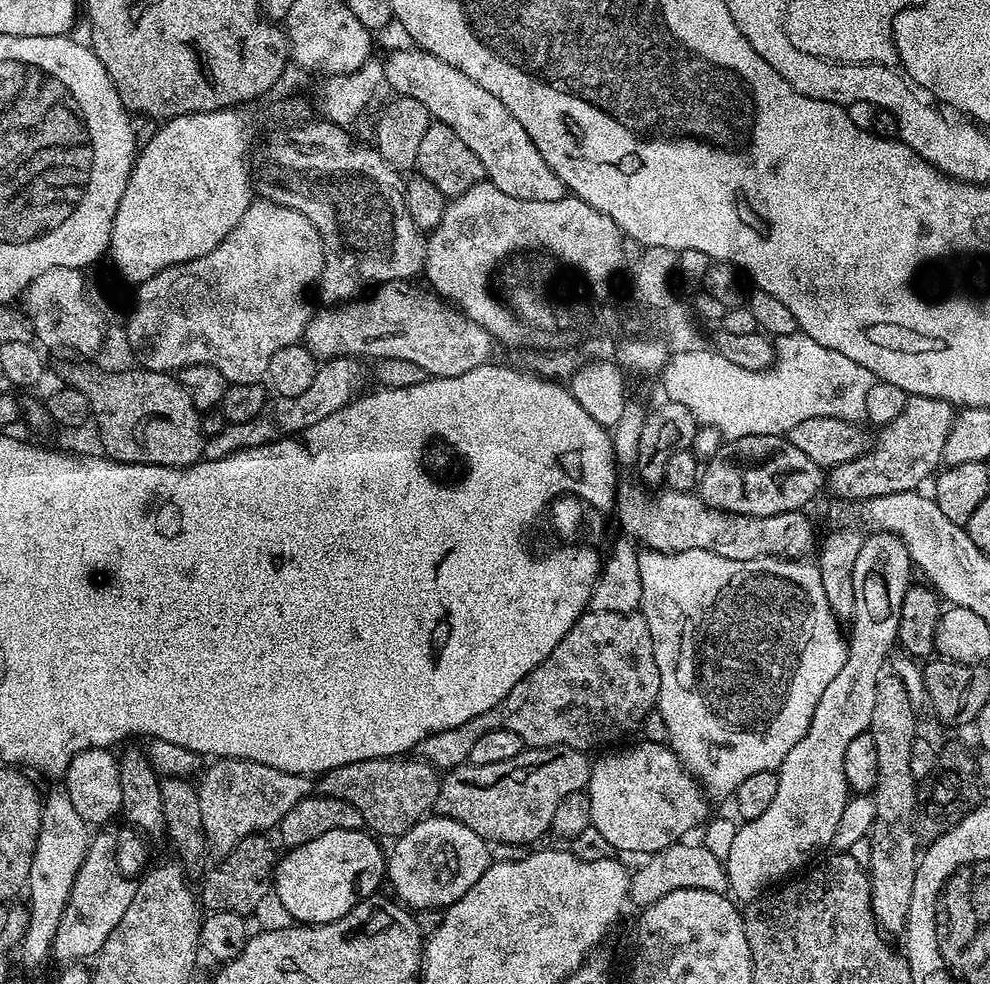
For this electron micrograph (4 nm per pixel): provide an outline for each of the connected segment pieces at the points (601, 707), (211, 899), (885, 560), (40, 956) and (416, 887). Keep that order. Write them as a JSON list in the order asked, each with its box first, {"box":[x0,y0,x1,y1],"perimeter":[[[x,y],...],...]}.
[{"box":[418,610,660,770],"perimeter":[[[585,610],[566,630],[566,638],[554,646],[554,650],[541,664],[534,666],[498,706],[490,706],[486,714],[478,714],[478,718],[470,718],[470,722],[462,722],[462,726],[442,730],[438,734],[429,734],[422,738],[418,746],[419,759],[425,760],[437,770],[456,768],[467,764],[470,750],[482,734],[490,734],[490,730],[510,730],[518,734],[522,742],[529,748],[549,748],[550,746],[570,746],[579,752],[591,753],[591,748],[607,749],[616,746],[623,736],[639,729],[657,707],[660,698],[660,675],[658,662],[654,658],[654,642],[650,638],[650,626],[646,626],[643,615],[639,611],[630,613],[606,613]]]},{"box":[202,834,278,917],"perimeter":[[[253,834],[242,838],[242,842],[238,842],[238,846],[234,846],[234,850],[230,850],[227,856],[219,861],[217,868],[209,867],[207,869],[208,877],[204,880],[204,896],[202,892],[202,904],[205,909],[213,912],[233,912],[239,916],[246,917],[251,913],[255,913],[274,888],[274,877],[276,875],[276,865],[278,863],[278,852],[272,849],[272,844],[268,841],[269,837],[264,834]]]},{"box":[723,532,914,901],"perimeter":[[[874,532],[863,537],[853,570],[854,606],[850,620],[852,630],[846,634],[846,662],[842,670],[838,670],[834,682],[826,685],[822,698],[818,698],[814,718],[810,718],[810,730],[798,738],[790,754],[781,762],[776,772],[778,794],[774,794],[770,807],[758,814],[758,818],[739,825],[729,856],[723,861],[728,875],[728,892],[737,901],[757,900],[777,882],[803,869],[815,852],[823,853],[823,848],[831,845],[842,810],[846,810],[850,799],[844,769],[846,746],[850,746],[858,734],[867,732],[870,726],[876,687],[885,671],[884,659],[898,644],[898,616],[902,598],[906,598],[906,590],[913,583],[912,572],[914,576],[910,554],[897,536]]]},{"box":[18,790,90,968],"perimeter":[[[66,790],[59,791],[53,796],[43,797],[44,813],[40,819],[40,837],[34,850],[34,858],[30,862],[30,874],[26,885],[28,929],[24,931],[24,939],[20,941],[18,948],[19,951],[24,951],[24,960],[32,968],[49,963],[52,943],[58,934],[60,911],[68,901],[74,874],[86,858],[90,839],[89,825],[84,823],[78,810],[74,810],[70,794]]]},{"box":[386,815,489,910],"perimeter":[[[429,815],[399,837],[386,856],[386,880],[393,884],[396,896],[409,909],[447,910],[488,869],[489,845],[470,826],[445,816]]]}]

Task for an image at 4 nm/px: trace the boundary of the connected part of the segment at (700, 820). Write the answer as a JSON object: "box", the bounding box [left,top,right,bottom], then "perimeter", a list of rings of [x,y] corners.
{"box":[586,739,709,856],"perimeter":[[[643,739],[638,744],[623,748],[607,751],[599,755],[602,757],[597,761],[593,761],[589,767],[586,789],[589,823],[605,838],[613,851],[649,856],[663,848],[669,848],[672,844],[681,843],[691,828],[699,829],[709,819],[709,797],[700,787],[699,780],[688,771],[688,767],[678,759],[668,744],[654,744]]]}

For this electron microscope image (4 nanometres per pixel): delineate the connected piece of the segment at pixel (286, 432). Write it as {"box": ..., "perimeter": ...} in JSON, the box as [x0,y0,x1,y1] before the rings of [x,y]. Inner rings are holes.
{"box":[203,356,365,460],"perimeter":[[[336,356],[333,360],[323,361],[316,369],[310,388],[297,397],[276,396],[258,410],[250,422],[228,424],[222,434],[214,434],[214,438],[204,441],[203,459],[217,460],[226,458],[238,450],[257,448],[263,444],[273,444],[287,436],[299,436],[310,426],[322,422],[322,418],[330,418],[334,410],[342,410],[357,395],[365,391],[364,368],[359,359],[351,356]]]}

